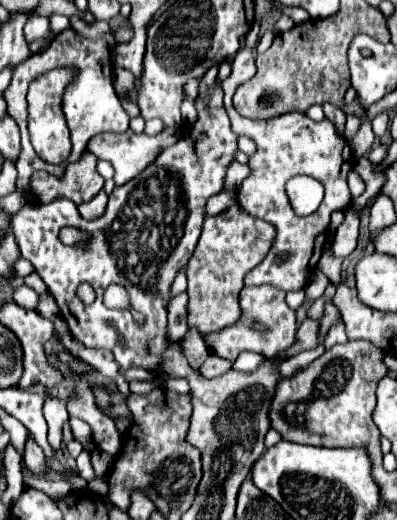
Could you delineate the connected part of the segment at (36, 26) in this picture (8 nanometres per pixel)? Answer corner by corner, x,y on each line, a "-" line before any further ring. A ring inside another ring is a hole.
32,16
26,26
24,26
24,34
26,34
26,40
28,42
34,42
34,40
52,40
54,38
54,32
50,28
50,20
48,16

